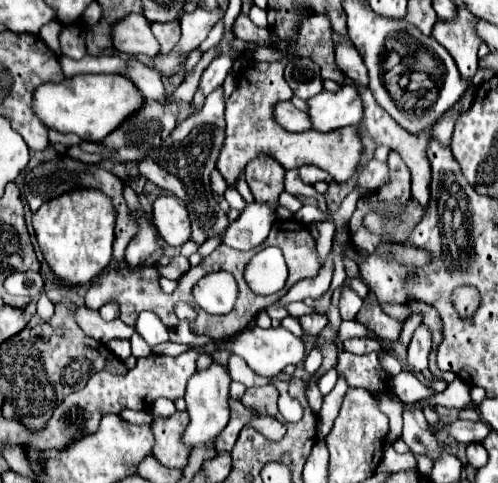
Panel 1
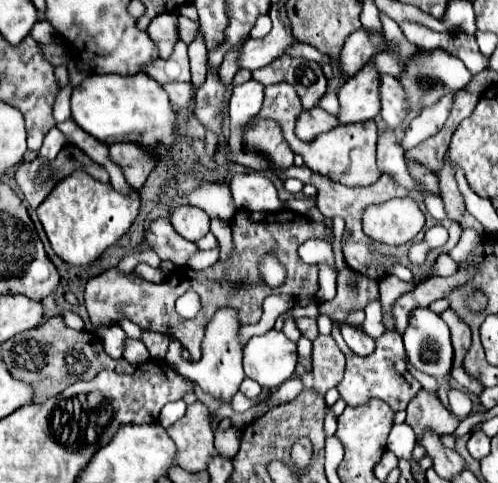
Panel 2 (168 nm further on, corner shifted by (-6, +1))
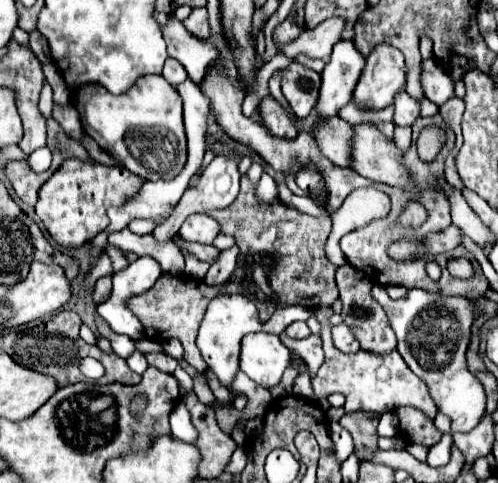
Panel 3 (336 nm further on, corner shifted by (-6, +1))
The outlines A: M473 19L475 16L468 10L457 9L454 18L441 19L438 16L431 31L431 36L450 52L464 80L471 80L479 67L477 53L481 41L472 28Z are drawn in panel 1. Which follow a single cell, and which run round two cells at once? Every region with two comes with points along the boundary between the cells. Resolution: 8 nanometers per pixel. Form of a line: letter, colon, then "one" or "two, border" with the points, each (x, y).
A: one

